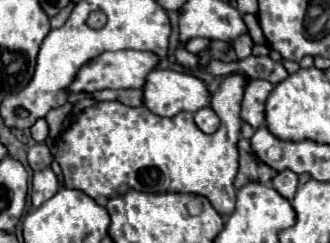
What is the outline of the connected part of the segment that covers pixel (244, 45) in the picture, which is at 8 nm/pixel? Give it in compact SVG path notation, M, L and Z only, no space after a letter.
M243 33L241 37L237 37L237 39L233 41L233 49L235 49L235 53L237 53L239 59L249 57L251 51L253 51L253 41L251 41L251 37L249 37L247 33Z

